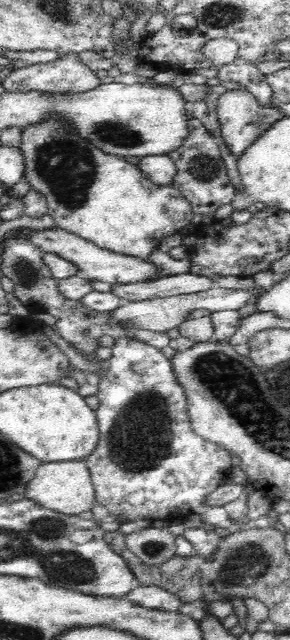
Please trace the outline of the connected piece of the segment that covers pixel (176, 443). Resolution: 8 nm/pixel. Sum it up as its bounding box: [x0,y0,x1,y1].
[85,340,244,530]

